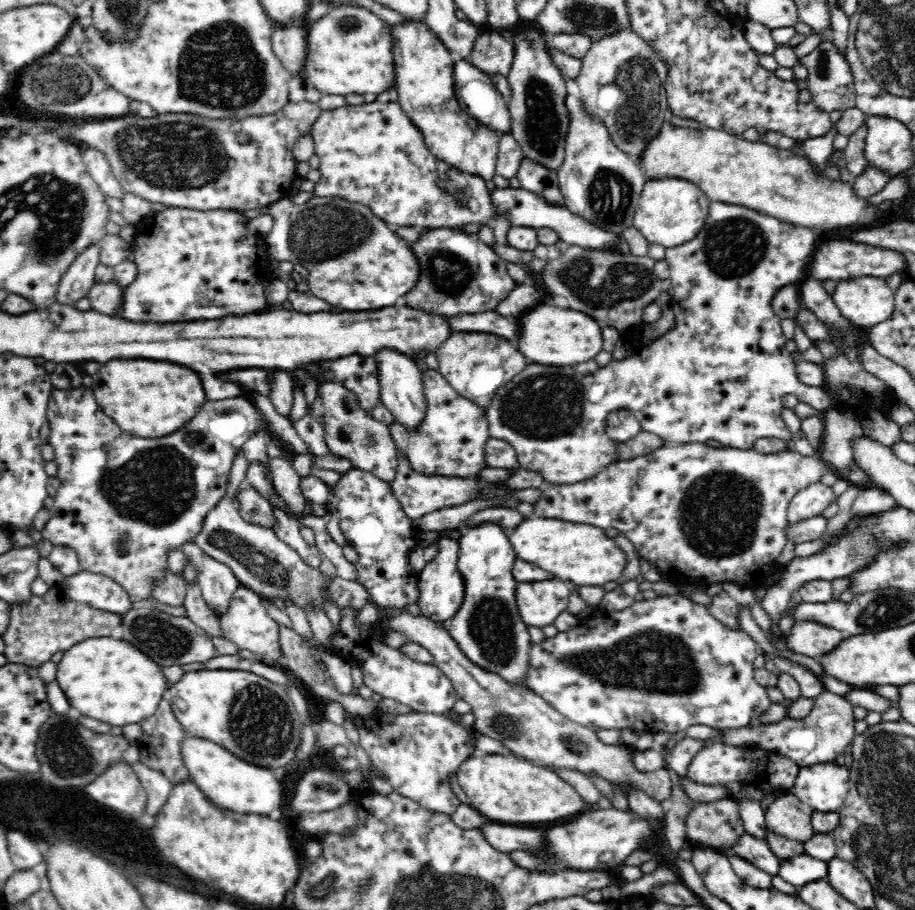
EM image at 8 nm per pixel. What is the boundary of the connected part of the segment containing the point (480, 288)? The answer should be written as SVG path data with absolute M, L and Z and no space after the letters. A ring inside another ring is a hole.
M462 228L424 229L418 240L408 242L408 245L420 264L417 283L401 299L410 308L436 313L445 318L494 311L517 286L516 281L508 275L507 261L480 241L477 233L468 233Z

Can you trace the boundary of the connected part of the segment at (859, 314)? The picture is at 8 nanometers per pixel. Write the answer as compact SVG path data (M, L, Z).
M859 276L852 280L841 279L838 282L832 299L842 316L860 328L869 328L890 318L894 310L894 292L888 286L885 278L875 276Z

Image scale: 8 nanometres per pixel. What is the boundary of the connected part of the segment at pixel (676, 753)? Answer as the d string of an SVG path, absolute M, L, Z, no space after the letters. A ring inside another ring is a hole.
M685 737L684 739L678 741L675 746L666 751L665 746L658 747L662 751L662 757L664 757L664 766L666 769L673 770L680 777L687 777L687 771L691 759L706 746L710 744L710 741L700 741L694 738Z

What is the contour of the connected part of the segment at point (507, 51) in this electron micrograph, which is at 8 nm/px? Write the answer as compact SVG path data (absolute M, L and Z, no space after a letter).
M484 30L474 44L470 63L488 76L507 76L514 60L514 44L505 34Z

